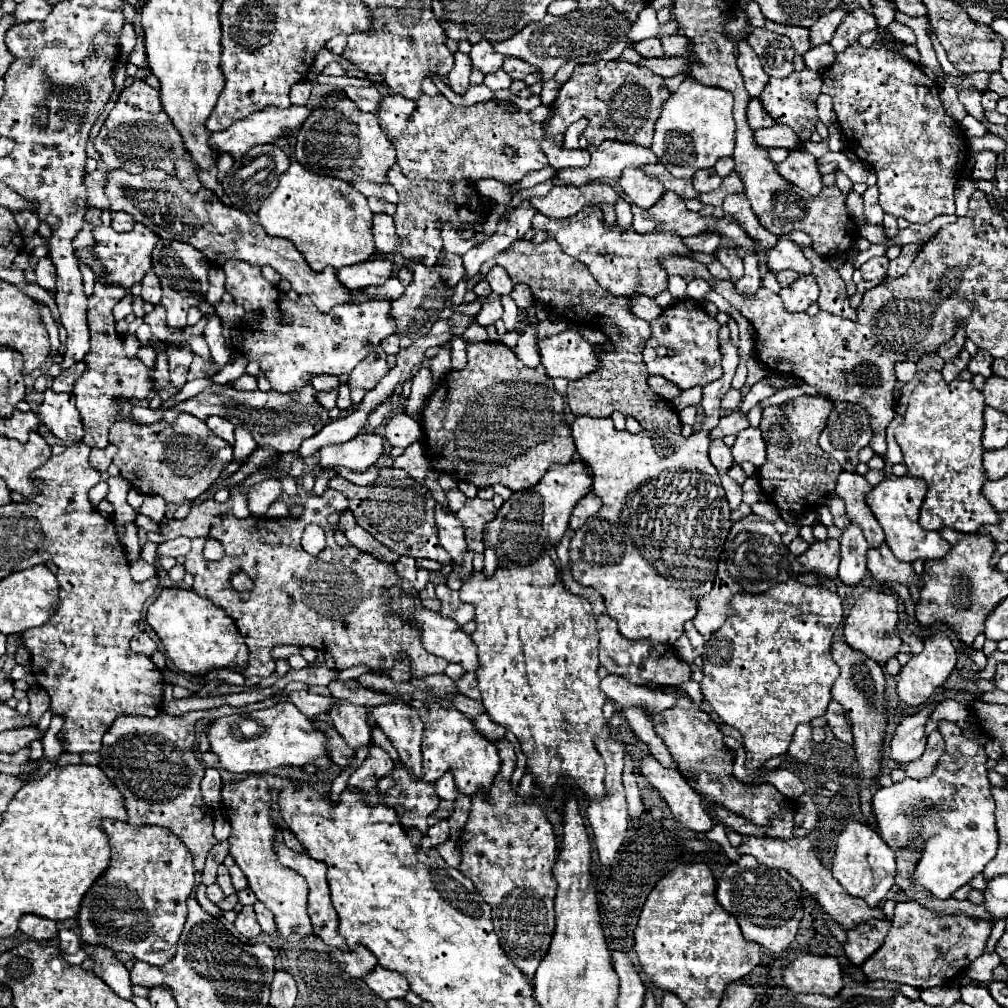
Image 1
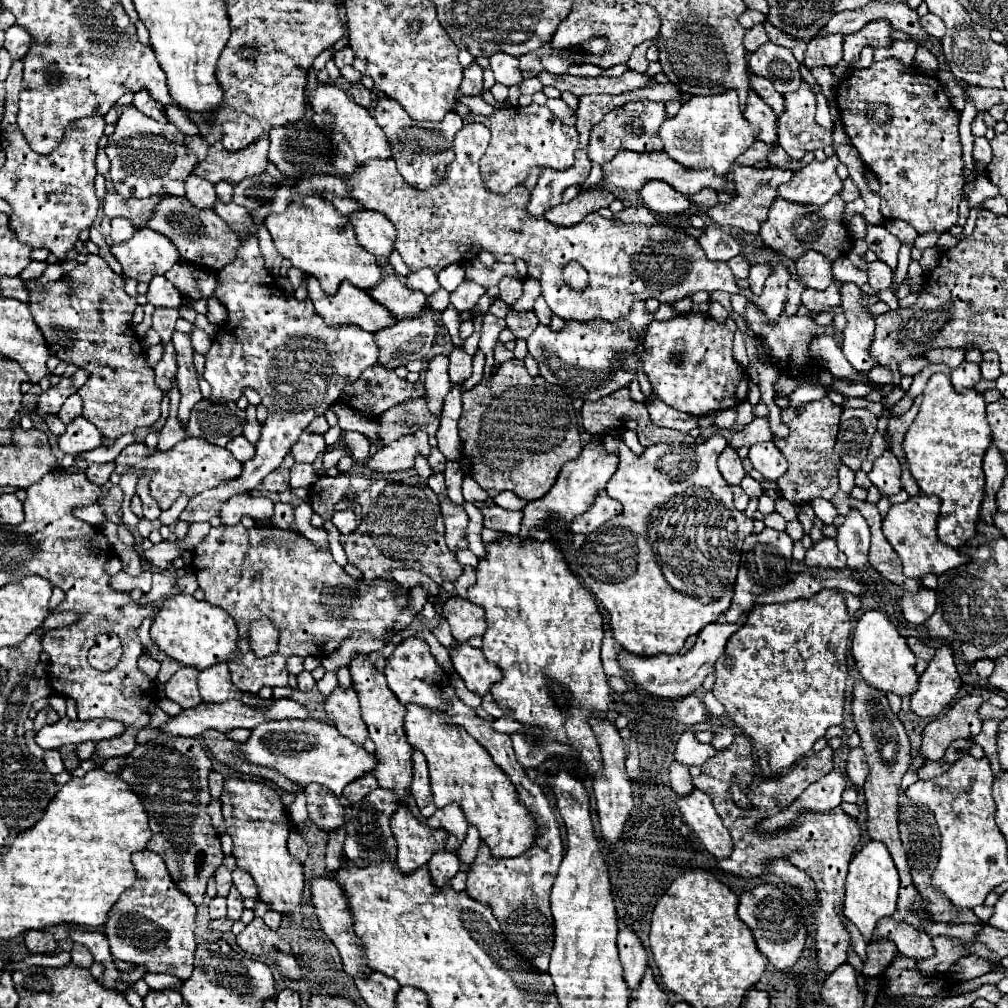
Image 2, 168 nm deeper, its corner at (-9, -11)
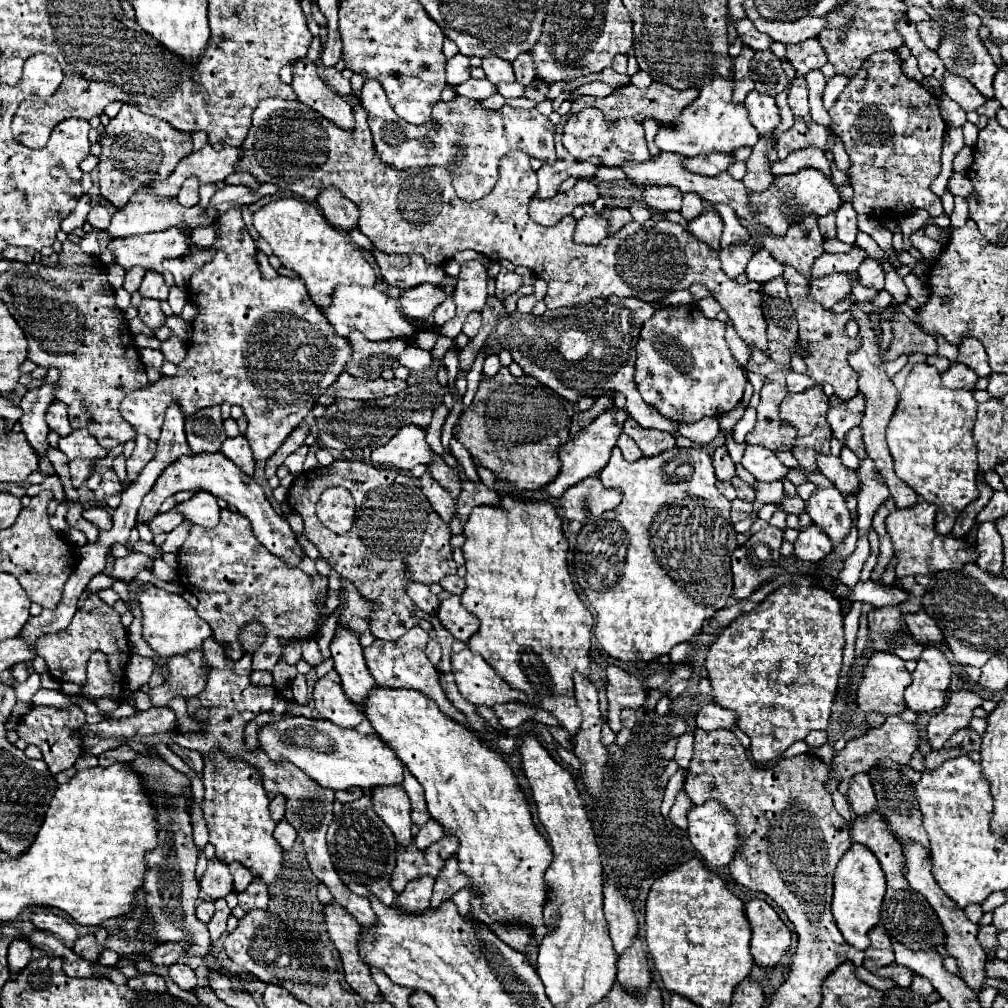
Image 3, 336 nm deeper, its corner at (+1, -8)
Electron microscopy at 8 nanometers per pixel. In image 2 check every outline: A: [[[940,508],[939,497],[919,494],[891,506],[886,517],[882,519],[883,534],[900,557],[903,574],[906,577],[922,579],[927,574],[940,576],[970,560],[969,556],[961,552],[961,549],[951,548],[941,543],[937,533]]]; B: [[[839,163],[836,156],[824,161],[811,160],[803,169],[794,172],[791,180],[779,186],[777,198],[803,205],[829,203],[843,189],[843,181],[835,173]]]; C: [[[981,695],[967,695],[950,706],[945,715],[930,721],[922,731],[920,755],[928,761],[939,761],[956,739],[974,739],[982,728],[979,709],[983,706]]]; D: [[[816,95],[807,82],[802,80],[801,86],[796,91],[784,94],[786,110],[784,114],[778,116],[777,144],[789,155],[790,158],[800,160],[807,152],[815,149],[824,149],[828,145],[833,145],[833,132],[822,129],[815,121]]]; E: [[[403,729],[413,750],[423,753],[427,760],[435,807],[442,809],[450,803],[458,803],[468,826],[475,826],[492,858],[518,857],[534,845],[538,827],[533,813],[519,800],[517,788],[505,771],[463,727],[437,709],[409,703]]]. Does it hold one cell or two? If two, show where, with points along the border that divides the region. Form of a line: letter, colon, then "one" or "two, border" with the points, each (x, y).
A: one
B: one
C: one
D: one
E: one

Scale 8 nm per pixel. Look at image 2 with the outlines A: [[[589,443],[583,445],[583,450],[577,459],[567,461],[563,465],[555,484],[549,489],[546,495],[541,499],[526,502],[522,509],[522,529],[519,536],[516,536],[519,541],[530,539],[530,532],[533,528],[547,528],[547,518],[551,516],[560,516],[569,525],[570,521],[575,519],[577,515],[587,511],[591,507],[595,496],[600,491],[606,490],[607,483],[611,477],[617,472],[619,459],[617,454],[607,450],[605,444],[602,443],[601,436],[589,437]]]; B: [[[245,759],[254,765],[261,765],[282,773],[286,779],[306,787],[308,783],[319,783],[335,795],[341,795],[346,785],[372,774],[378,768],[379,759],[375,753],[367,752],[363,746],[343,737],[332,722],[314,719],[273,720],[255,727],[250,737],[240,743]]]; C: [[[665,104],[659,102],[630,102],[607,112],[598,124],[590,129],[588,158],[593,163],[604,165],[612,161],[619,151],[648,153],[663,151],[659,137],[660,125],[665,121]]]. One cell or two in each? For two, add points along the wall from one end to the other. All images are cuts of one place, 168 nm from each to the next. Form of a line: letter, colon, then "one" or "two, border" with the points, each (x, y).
A: one
B: one
C: one

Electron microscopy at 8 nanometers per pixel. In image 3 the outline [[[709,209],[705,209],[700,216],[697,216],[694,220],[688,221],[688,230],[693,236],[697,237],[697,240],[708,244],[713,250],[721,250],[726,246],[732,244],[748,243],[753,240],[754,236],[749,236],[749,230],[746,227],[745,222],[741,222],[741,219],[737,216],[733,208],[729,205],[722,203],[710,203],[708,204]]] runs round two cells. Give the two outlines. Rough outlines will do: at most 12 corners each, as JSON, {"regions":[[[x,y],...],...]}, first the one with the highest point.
{"regions":[[[722,203],[708,204],[721,216],[724,229],[721,246],[748,243],[745,222],[733,208]],[[709,209],[688,221],[688,230],[721,250],[721,216]]]}

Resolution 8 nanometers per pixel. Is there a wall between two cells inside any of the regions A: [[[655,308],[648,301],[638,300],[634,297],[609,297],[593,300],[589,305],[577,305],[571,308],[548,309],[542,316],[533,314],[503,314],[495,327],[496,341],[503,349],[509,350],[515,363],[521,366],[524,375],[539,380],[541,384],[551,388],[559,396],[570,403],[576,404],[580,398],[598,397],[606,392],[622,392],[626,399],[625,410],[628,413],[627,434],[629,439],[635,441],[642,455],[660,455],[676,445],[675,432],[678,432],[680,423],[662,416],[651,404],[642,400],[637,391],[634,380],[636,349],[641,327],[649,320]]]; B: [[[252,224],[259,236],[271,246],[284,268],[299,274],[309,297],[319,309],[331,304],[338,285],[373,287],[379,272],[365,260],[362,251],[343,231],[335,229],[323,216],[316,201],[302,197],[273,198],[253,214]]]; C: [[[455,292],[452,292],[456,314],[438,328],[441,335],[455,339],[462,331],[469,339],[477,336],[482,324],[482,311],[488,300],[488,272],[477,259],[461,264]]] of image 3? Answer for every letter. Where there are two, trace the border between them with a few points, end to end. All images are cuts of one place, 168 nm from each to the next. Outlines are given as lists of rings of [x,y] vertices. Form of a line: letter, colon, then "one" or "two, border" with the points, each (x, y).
A: two, border (628, 415), (643, 427), (656, 428), (672, 434)
B: one
C: two, border (481, 312), (472, 311), (466, 317), (461, 328), (462, 330)

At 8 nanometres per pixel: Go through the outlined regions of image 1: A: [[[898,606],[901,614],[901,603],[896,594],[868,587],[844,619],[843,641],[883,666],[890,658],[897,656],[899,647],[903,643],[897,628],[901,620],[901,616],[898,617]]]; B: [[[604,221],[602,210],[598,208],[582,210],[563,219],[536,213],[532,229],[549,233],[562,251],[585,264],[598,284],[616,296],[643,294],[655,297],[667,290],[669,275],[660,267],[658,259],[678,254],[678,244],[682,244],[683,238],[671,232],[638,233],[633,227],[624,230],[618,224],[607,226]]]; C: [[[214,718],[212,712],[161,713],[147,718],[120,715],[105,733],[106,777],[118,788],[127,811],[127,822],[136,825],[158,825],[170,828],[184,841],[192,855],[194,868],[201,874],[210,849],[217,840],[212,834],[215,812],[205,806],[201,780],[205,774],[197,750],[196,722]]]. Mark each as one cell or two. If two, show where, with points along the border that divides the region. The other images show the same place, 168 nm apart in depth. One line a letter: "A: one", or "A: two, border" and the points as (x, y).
A: one
B: one
C: one

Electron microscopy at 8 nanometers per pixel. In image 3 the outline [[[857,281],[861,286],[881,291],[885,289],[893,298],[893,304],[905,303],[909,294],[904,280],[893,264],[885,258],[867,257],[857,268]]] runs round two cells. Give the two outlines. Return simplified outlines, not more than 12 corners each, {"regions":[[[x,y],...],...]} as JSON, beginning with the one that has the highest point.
{"regions":[[[867,257],[857,268],[861,286],[884,289],[884,269]],[[885,258],[884,269],[884,289],[893,304],[905,303],[909,294],[897,269]]]}

